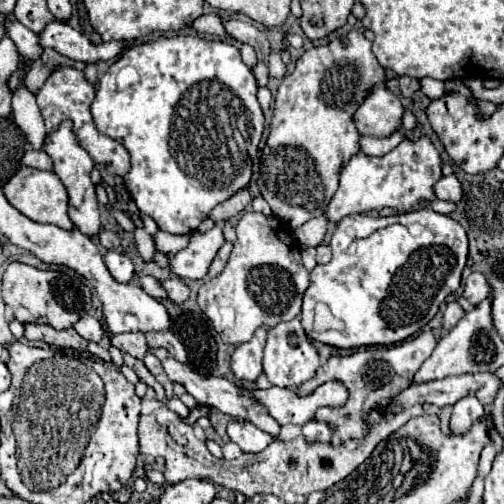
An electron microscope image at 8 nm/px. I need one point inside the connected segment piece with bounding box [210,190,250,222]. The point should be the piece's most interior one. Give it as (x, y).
(236, 203)

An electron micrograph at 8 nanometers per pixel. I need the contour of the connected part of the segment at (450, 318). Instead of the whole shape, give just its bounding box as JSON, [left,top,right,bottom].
[444,302,464,330]

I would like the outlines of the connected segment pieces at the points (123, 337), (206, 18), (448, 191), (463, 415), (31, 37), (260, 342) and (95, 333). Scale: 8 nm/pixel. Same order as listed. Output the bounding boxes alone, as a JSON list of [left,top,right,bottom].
[[110,332,148,360],[192,14,228,40],[434,174,462,202],[450,396,484,436],[6,14,44,62],[230,328,266,384],[74,316,104,342]]

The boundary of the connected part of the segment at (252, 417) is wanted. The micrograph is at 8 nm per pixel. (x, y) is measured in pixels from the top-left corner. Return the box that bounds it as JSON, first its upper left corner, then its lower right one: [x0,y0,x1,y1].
[150,348,280,438]

